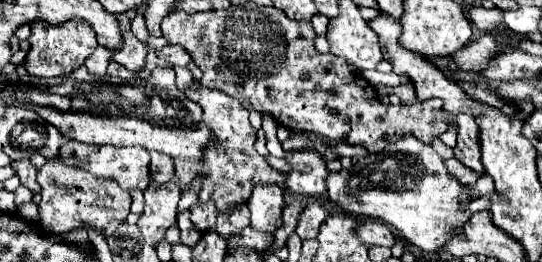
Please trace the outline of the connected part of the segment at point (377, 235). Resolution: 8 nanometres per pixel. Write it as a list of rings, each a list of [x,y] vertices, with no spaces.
[[[365,222],[357,228],[357,234],[361,236],[361,240],[371,246],[371,244],[379,244],[379,246],[389,246],[395,244],[395,236],[391,232],[391,228],[383,222]]]

